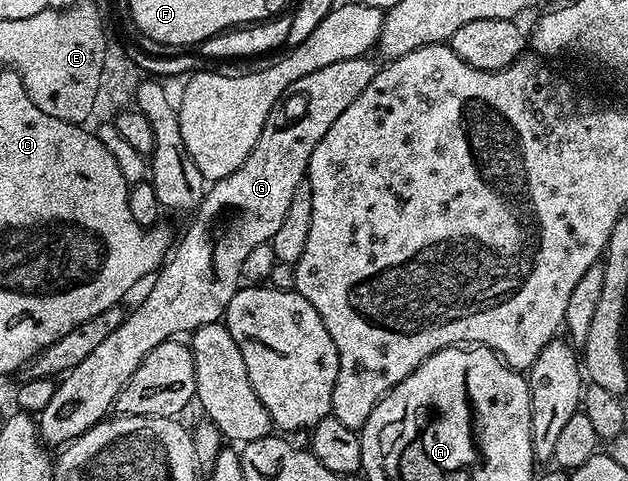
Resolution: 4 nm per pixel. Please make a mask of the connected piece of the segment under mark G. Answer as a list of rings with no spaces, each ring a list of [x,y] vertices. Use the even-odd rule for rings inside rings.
[[[366,55],[355,59],[339,59],[339,63],[319,67],[319,71],[311,71],[311,75],[303,75],[285,88],[284,95],[271,107],[259,131],[259,139],[255,139],[255,147],[251,147],[251,155],[247,155],[247,159],[243,159],[243,163],[231,171],[231,175],[216,178],[206,188],[205,197],[192,214],[194,217],[189,230],[182,235],[178,245],[176,242],[171,256],[157,270],[152,278],[153,286],[142,299],[141,306],[130,317],[128,314],[119,323],[119,327],[115,327],[115,331],[111,331],[111,335],[107,335],[107,339],[103,339],[103,343],[99,343],[99,347],[95,347],[95,351],[91,351],[91,355],[79,363],[79,367],[70,369],[56,382],[51,401],[36,418],[37,432],[46,446],[64,446],[83,435],[92,425],[105,420],[110,410],[116,406],[117,396],[133,377],[139,363],[143,363],[145,356],[159,347],[159,343],[181,335],[177,333],[192,334],[193,330],[224,318],[227,303],[231,303],[243,281],[240,273],[243,259],[254,247],[272,242],[275,231],[279,231],[287,215],[287,207],[291,199],[295,199],[299,183],[306,180],[311,151],[315,151],[315,147],[319,147],[319,139],[331,131],[331,123],[335,123],[335,119],[339,119],[339,115],[343,115],[343,111],[347,111],[347,107],[351,107],[359,95],[363,95],[367,83],[375,79],[379,65],[371,58]]]

